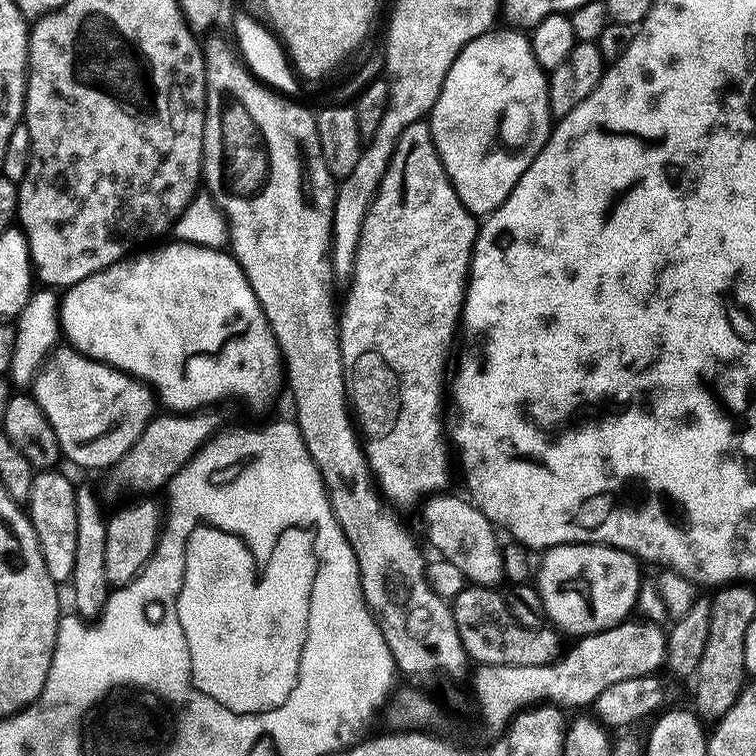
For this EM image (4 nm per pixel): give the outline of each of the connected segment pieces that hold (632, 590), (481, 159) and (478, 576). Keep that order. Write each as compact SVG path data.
M555 544L541 556L544 557L538 560L534 572L534 587L540 591L545 617L561 633L569 632L572 638L589 636L613 628L615 624L623 624L631 617L628 615L632 607L637 607L642 579L641 565L632 553L623 552L621 548L611 548L609 544Z
M520 30L496 31L484 32L458 53L430 111L432 141L442 166L460 201L480 218L487 217L506 202L518 178L526 174L530 162L534 162L542 150L554 124L554 117L548 110L548 76L534 58L531 39Z
M448 494L433 495L425 499L422 504L424 528L428 531L429 542L440 551L437 553L443 559L454 562L454 566L462 570L464 579L469 585L495 589L497 583L504 580L502 544L501 541L496 541L497 529L492 521L485 518L482 510L476 507L471 499L463 495L462 497L444 495Z

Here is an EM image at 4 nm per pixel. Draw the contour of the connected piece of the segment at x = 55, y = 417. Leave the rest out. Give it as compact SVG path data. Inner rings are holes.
M71 346L52 349L36 373L30 392L38 406L42 406L50 426L54 426L61 453L80 468L100 468L104 463L115 465L134 446L154 416L154 393L147 384L102 360L91 360ZM116 424L120 424L120 436Z

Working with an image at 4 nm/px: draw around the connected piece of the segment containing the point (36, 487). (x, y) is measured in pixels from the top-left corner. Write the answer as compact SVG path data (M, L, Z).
M40 470L32 477L32 489L26 503L26 512L48 564L50 578L67 581L72 574L76 553L76 488L60 470Z

